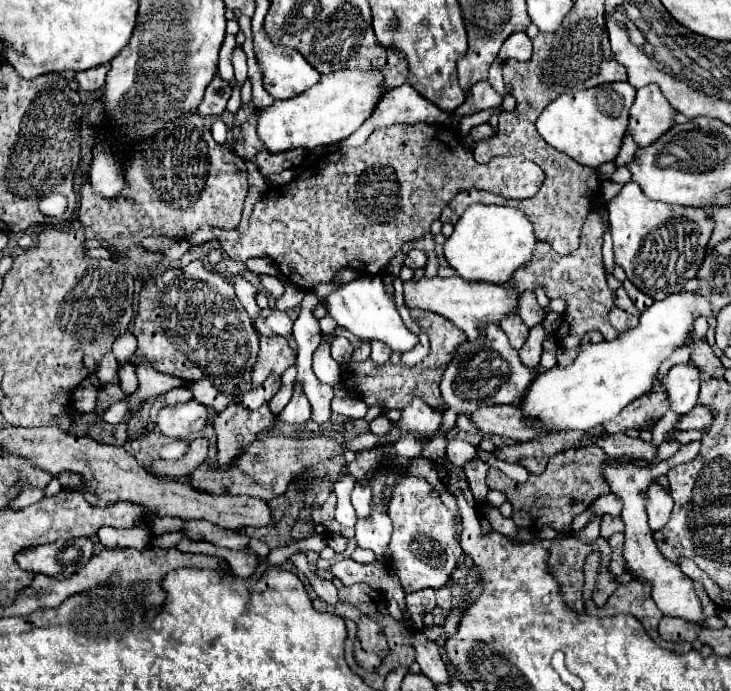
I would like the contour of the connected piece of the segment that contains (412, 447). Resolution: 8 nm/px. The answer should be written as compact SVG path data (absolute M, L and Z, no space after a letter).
M407 435L405 439L399 439L399 441L395 443L395 449L397 449L397 455L413 459L413 457L419 457L419 451L421 451L421 447L423 447L425 443L427 443L427 441L419 441L419 439L415 439L413 435Z

